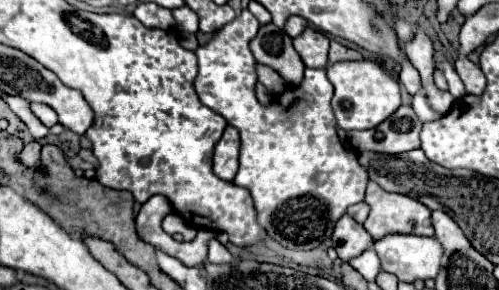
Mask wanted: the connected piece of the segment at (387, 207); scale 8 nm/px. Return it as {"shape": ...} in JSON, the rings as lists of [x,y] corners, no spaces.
{"shape":[[[374,181],[368,183],[364,201],[370,205],[370,215],[364,221],[364,229],[374,237],[374,241],[378,241],[386,235],[394,235],[394,233],[434,237],[434,227],[432,227],[432,221],[430,221],[432,211],[426,205],[422,205],[420,201],[414,201],[412,197],[406,197],[406,195],[400,195],[400,193],[388,193]]]}

